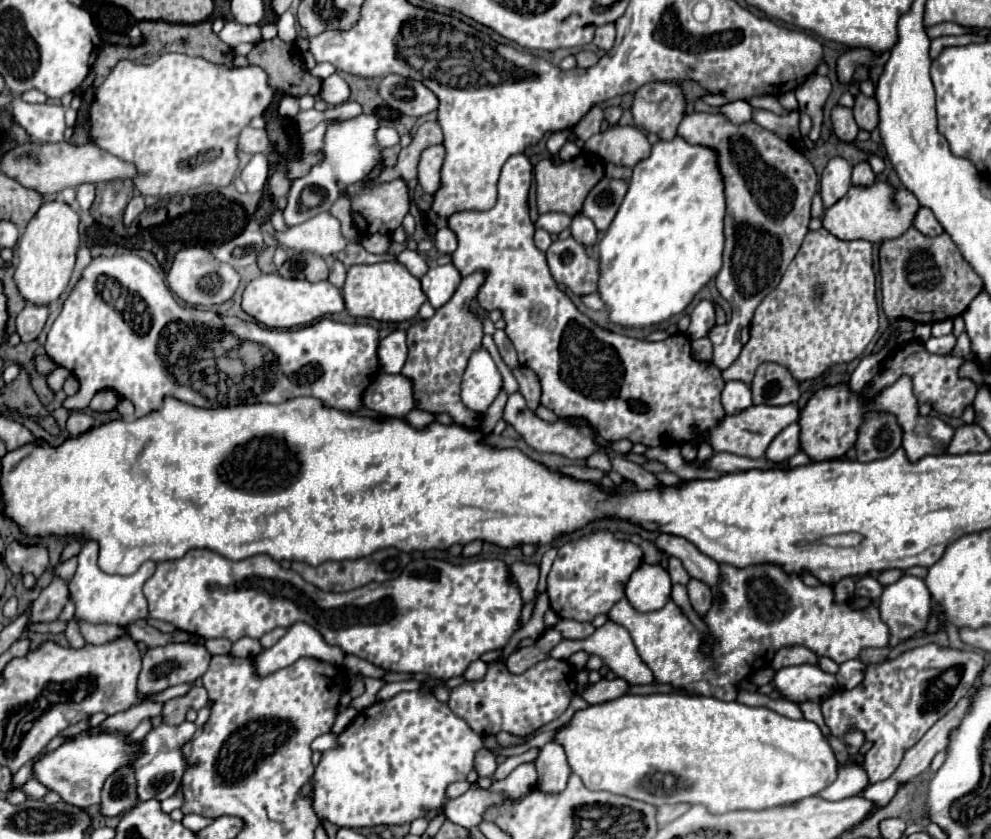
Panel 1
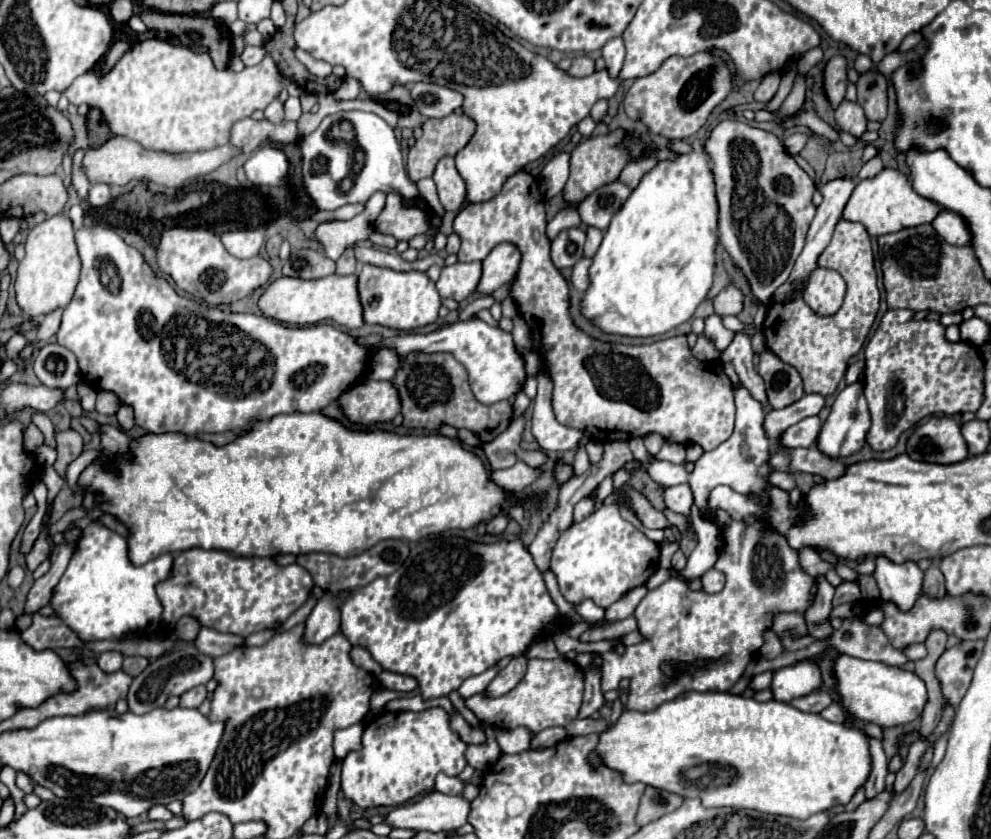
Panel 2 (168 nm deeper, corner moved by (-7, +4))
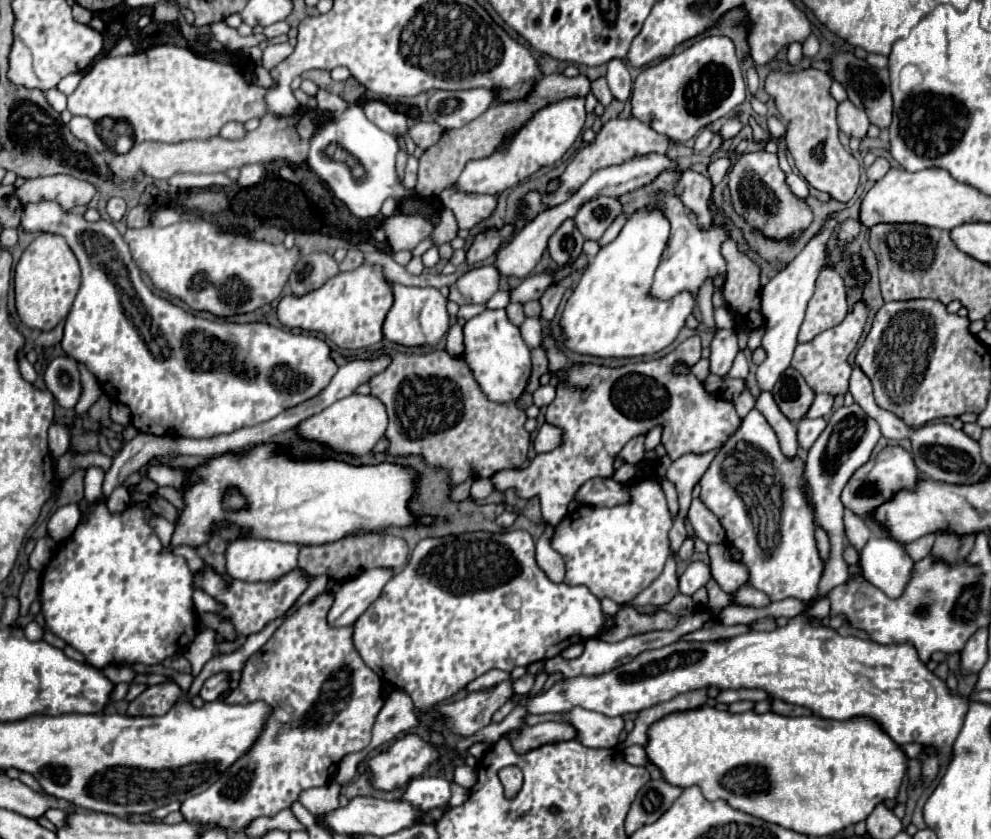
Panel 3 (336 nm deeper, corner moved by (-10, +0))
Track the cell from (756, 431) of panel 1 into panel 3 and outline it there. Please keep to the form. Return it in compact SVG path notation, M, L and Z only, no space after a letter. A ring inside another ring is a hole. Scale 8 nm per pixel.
M817 394L813 406L807 412L807 418L819 418L819 416L827 416L833 408L833 396L827 394Z

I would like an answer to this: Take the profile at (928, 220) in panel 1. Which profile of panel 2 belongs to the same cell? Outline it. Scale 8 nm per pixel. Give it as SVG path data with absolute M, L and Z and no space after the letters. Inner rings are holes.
M942 210L934 220L932 220L932 228L936 228L936 232L948 242L948 244L956 244L956 246L966 246L970 244L972 236L968 226L964 224L962 216L950 212L950 210Z

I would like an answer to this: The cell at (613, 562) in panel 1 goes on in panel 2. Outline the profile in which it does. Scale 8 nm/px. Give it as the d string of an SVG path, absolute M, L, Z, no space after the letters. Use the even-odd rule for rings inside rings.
M600 506L586 520L572 524L558 540L550 570L554 572L560 592L570 604L580 600L594 600L596 606L608 608L628 590L646 584L646 580L658 570L660 548L646 538L642 530L626 522L616 506Z

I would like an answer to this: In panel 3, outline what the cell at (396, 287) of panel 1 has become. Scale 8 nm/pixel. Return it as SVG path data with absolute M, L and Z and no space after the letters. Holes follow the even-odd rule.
M393 284L393 292L395 292L395 302L383 324L385 338L407 348L437 346L439 340L449 330L449 314L445 308L447 300L441 296L441 292L437 288L415 288L401 284Z

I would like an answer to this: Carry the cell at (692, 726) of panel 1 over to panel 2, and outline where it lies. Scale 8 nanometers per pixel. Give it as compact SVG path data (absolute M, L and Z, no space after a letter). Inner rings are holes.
M684 692L674 700L668 700L664 704L660 704L658 708L650 710L650 712L636 712L636 710L624 710L622 716L616 722L608 722L608 728L604 732L600 732L600 740L594 748L594 754L598 758L598 762L588 760L590 768L612 768L612 772L620 772L622 780L626 784L636 784L642 782L646 786L652 788L660 788L672 794L678 794L682 798L700 798L702 804L706 808L720 808L720 806L730 806L730 808L750 808L750 810L758 810L764 814L782 814L782 816L792 816L792 818L808 818L816 812L822 810L830 810L832 806L838 804L848 804L850 798L854 796L856 788L862 786L868 778L870 772L870 752L868 752L868 736L864 736L862 730L856 728L846 728L844 724L832 724L828 720L824 720L820 714L806 714L800 712L796 708L792 708L792 704L784 704L778 700L770 700L770 702L758 702L754 698L744 698L740 694L730 694L730 692Z

